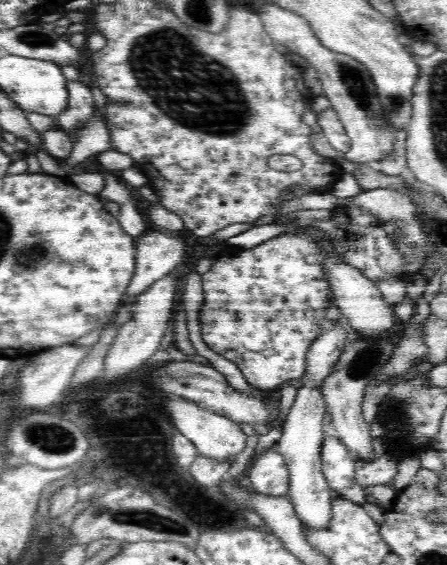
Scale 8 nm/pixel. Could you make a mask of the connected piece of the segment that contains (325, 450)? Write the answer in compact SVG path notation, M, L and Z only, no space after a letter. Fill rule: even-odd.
M325 436L322 449L322 473L334 495L366 505L368 496L355 480L355 463L348 446L334 436Z

